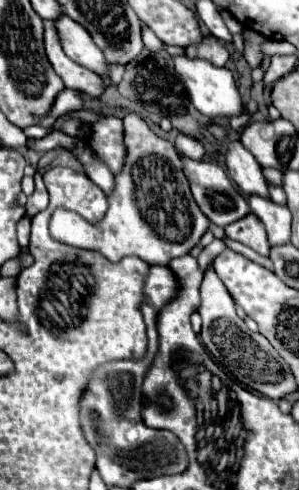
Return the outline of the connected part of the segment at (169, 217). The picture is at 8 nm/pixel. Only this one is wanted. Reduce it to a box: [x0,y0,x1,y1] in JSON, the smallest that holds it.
[49,113,209,265]

